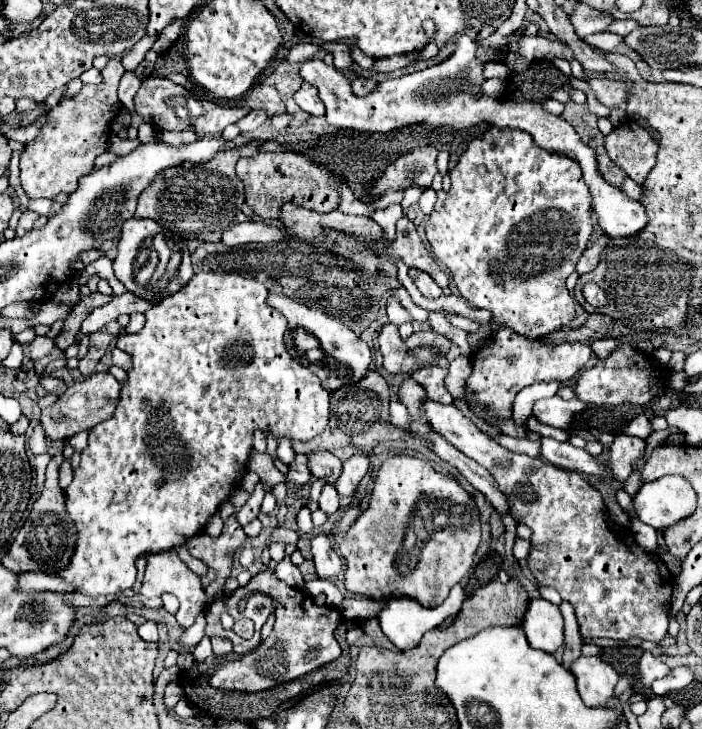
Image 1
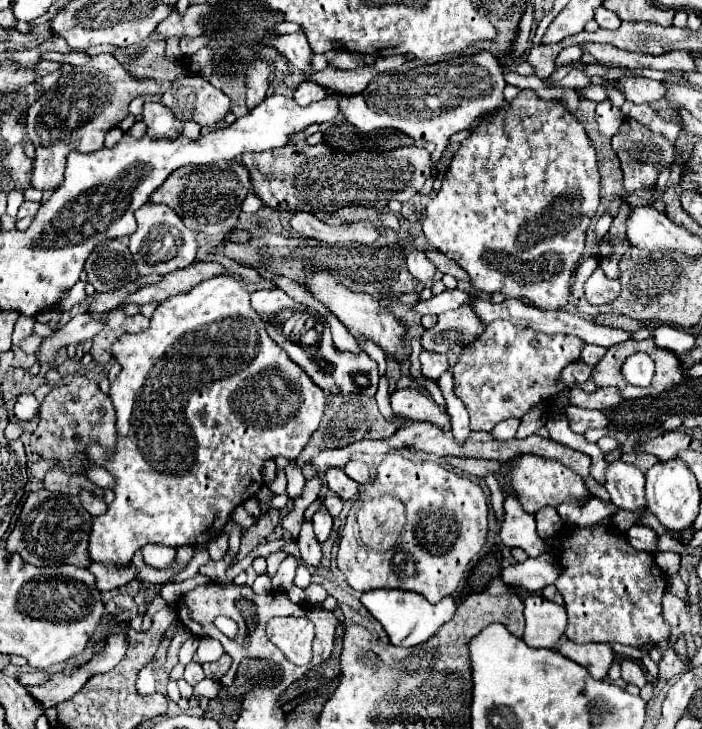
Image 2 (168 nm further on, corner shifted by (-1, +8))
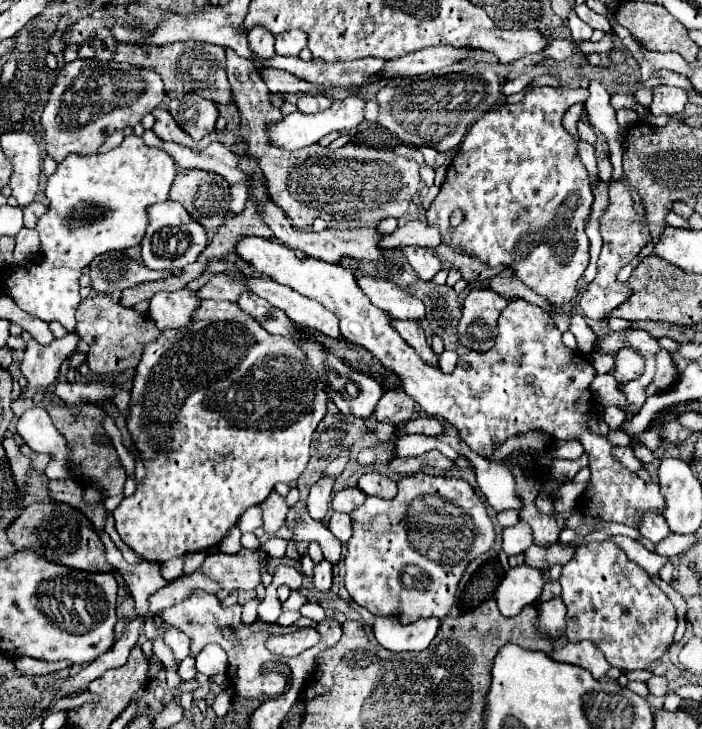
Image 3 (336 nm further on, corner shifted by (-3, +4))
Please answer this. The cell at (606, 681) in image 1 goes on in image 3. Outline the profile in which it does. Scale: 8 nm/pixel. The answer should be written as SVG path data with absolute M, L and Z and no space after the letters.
M581 641L581 643L565 643L561 647L557 647L551 655L555 661L563 661L563 663L571 663L571 665L579 665L587 671L591 671L591 675L595 679L605 677L605 673L609 671L609 661L605 659L605 655L601 655L601 649L589 641Z

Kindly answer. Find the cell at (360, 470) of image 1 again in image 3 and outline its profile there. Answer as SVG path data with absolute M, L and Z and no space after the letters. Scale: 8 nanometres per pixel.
M369 471L369 473L363 473L357 481L359 489L367 495L377 495L377 497L383 497L383 499L391 499L395 497L397 493L397 483L381 473L375 473L375 471Z

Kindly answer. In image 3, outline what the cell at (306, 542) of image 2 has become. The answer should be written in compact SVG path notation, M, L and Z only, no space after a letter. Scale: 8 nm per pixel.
M327 559L315 563L315 569L313 569L313 581L315 581L315 587L319 591L329 591L331 589L331 563Z

